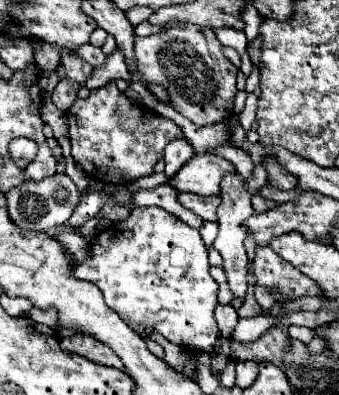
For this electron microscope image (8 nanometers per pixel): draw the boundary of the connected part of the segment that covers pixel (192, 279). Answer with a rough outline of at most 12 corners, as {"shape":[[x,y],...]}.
{"shape":[[135,207],[75,279],[139,335],[215,351],[219,285],[197,229]]}

